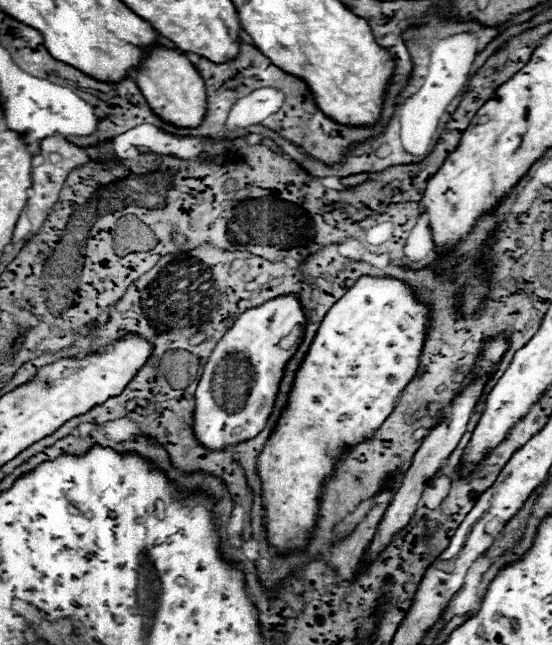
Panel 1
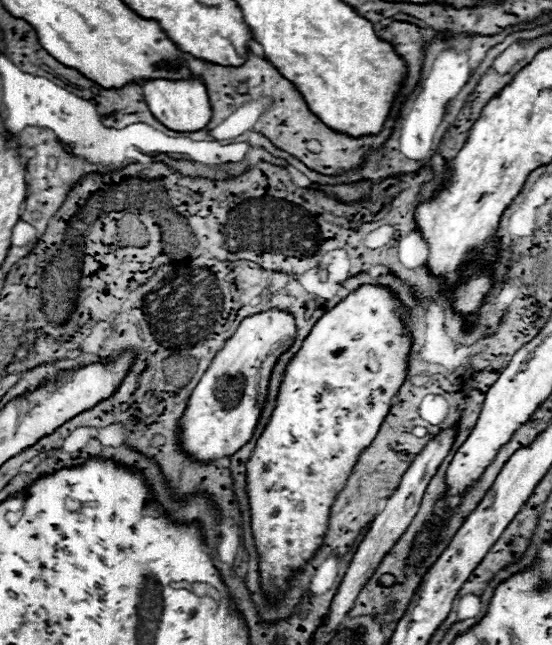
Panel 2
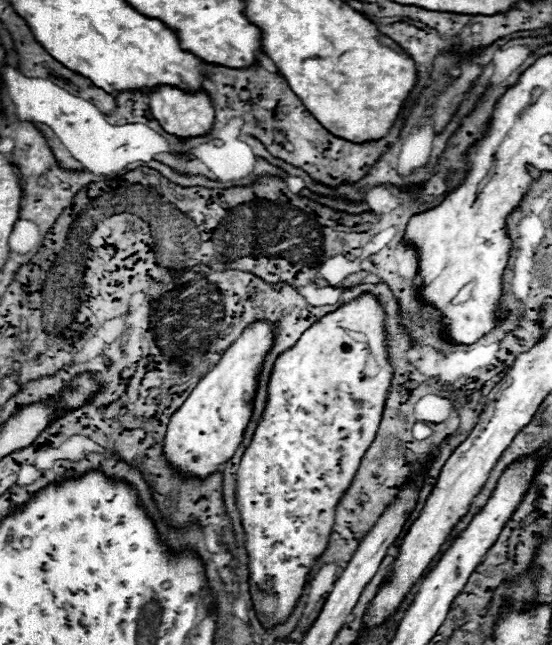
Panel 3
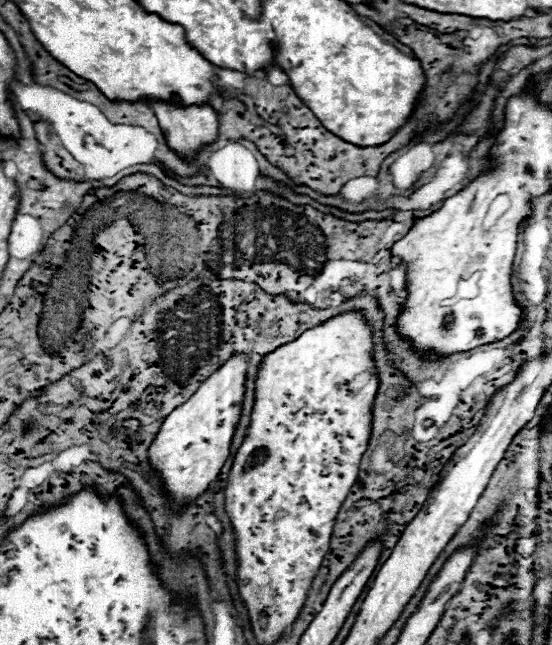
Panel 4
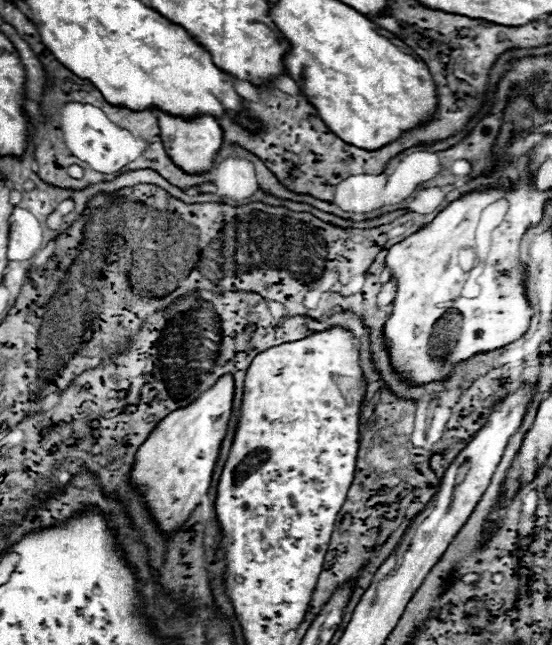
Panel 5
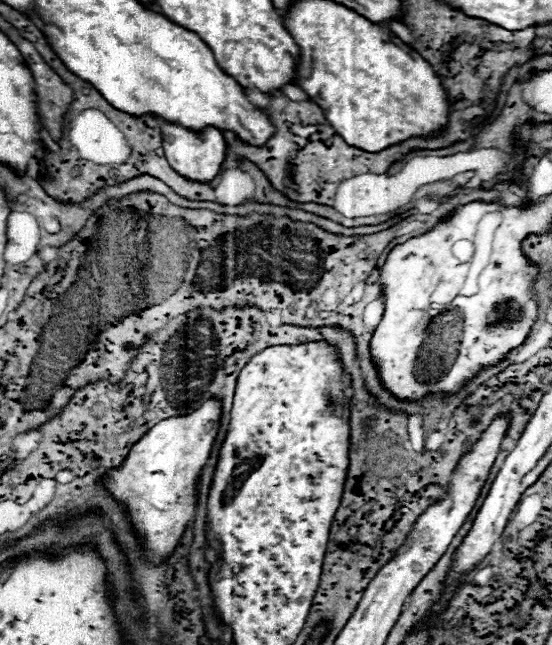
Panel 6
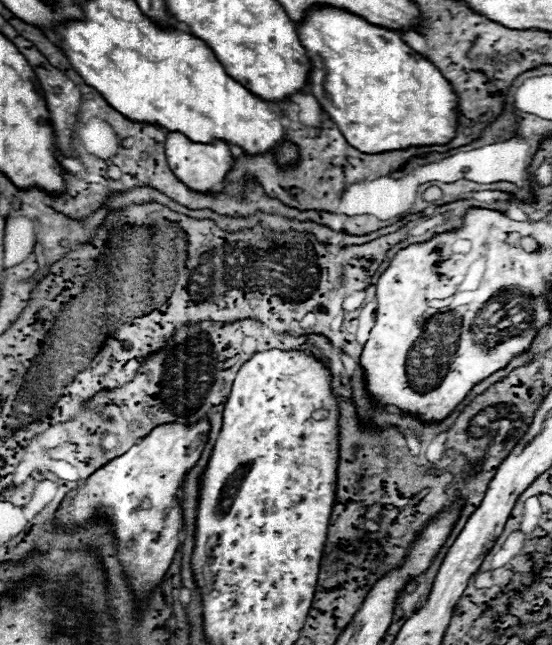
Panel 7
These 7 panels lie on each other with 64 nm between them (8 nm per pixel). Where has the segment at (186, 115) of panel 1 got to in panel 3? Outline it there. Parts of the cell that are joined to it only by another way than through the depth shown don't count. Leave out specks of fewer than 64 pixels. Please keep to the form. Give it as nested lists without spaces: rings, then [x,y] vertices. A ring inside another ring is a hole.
[[[164,86],[148,92],[148,106],[160,126],[180,140],[204,136],[214,126],[214,106],[204,92],[186,94]]]

